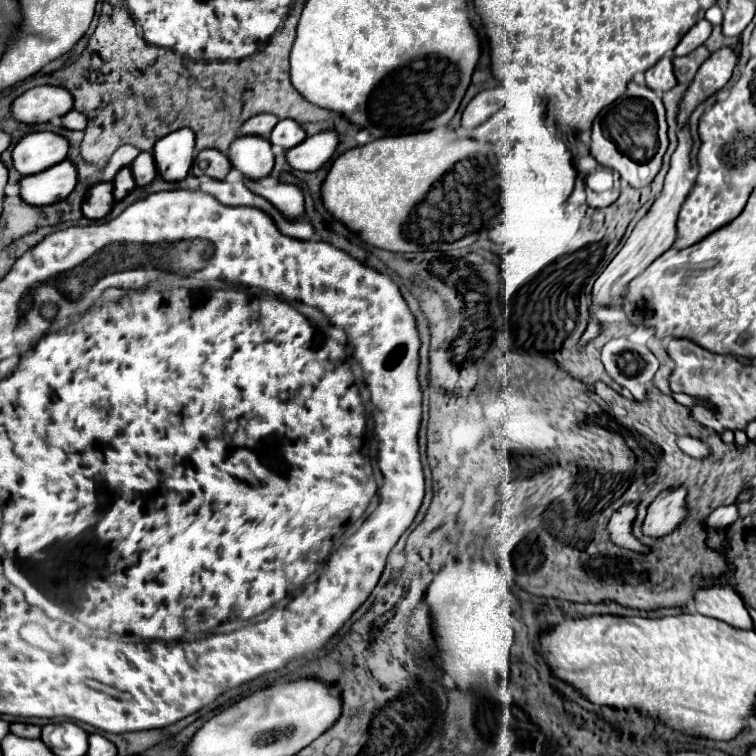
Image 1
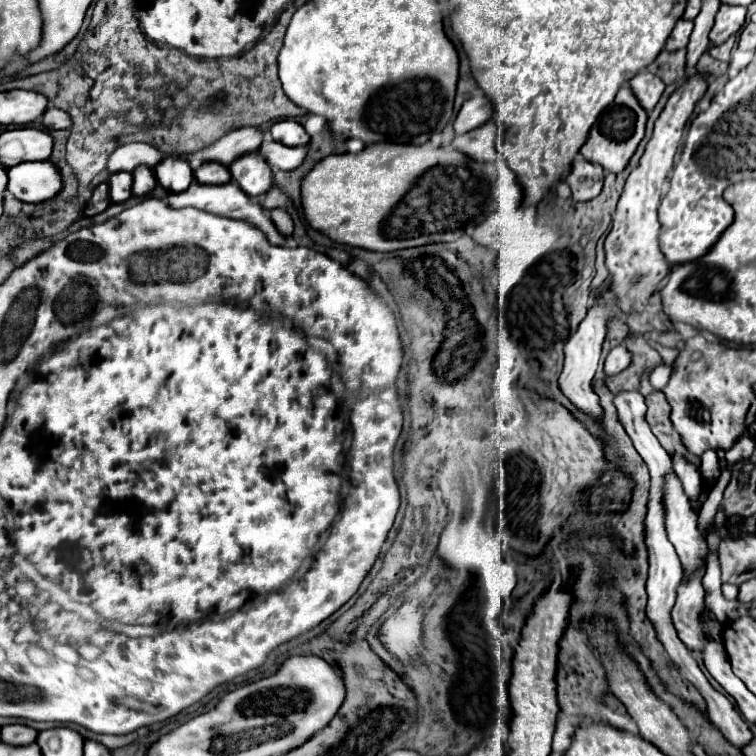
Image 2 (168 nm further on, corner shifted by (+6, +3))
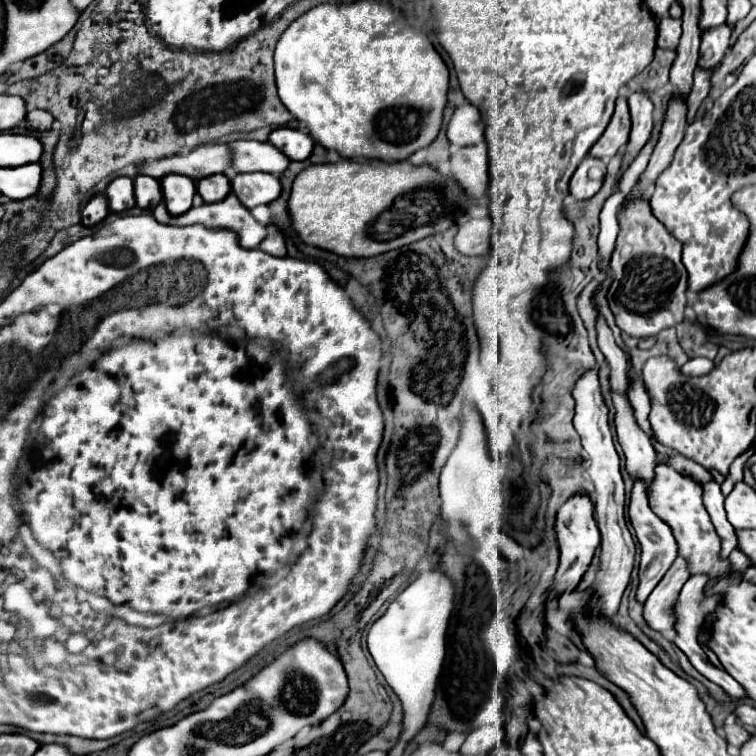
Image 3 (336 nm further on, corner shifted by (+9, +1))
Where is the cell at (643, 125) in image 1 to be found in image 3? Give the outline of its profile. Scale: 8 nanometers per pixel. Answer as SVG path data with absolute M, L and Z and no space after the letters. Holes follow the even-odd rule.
M617 97L615 113L613 113L605 133L601 135L601 139L591 147L589 155L593 155L597 159L615 157L617 151L629 141L629 133L631 133L631 117L629 117L627 99L625 97Z

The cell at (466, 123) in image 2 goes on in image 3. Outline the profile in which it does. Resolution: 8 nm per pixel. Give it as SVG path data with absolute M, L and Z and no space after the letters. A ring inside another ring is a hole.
M465 103L455 109L449 125L447 125L447 139L457 145L473 145L485 139L485 125L481 121L481 113L471 103Z

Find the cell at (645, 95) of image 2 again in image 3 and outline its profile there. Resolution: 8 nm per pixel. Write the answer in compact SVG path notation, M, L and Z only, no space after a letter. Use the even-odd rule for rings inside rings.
M635 91L629 95L629 109L631 109L631 121L633 121L633 129L631 129L631 137L629 137L629 147L625 153L625 167L635 159L635 155L639 153L639 149L647 143L651 129L653 129L653 101L647 97L645 91Z

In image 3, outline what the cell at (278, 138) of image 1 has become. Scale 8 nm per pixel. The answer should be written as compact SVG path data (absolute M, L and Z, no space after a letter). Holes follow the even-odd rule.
M277 127L277 129L271 131L269 141L275 147L279 147L293 161L303 161L313 151L313 139L311 139L311 135L307 135L307 133L299 131L299 129Z

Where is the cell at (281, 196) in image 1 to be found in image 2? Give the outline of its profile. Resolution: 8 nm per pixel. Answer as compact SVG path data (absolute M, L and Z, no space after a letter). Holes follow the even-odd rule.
M274 209L274 211L270 213L270 217L272 217L276 229L278 229L284 237L290 237L290 235L292 235L292 219L290 219L290 215L288 215L284 209Z

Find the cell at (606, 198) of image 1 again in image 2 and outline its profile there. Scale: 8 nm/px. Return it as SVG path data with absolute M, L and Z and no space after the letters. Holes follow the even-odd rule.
M578 155L570 175L566 177L566 183L572 189L574 201L590 201L602 191L604 169L600 165L586 161L582 155Z

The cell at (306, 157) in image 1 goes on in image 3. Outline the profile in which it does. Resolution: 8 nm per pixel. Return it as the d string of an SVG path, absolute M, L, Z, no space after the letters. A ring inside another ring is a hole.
M233 141L229 143L233 149L233 171L235 173L251 173L265 171L279 177L289 167L289 157L283 155L269 141Z

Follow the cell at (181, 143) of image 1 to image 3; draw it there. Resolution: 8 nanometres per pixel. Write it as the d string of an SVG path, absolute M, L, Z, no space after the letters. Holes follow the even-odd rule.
M171 173L161 179L161 191L171 215L181 215L183 211L187 211L187 207L191 207L191 199L195 195L195 183L185 175Z

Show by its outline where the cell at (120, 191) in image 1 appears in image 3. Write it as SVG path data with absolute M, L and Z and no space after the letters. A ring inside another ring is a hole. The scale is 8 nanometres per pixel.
M115 177L107 191L107 201L109 201L109 209L113 213L121 213L127 211L131 207L135 207L135 195L133 195L133 179L131 177Z

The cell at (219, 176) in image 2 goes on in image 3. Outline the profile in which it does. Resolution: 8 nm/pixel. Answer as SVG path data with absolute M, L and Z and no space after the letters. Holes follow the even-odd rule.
M209 175L199 179L197 183L197 193L203 197L205 203L215 203L215 199L223 199L231 191L231 183L225 175Z

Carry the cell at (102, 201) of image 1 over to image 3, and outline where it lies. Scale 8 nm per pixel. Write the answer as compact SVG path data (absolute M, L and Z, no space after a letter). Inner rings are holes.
M99 193L99 195L91 197L89 203L83 207L83 211L81 211L81 223L87 225L87 227L97 225L97 223L101 223L107 217L107 213L109 213L107 199L105 199L103 193Z

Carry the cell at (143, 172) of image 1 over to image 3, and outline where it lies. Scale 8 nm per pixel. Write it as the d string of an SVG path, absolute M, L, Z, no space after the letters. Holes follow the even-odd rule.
M137 175L133 179L133 187L135 187L135 199L137 205L141 209L153 209L155 203L159 203L161 195L161 185L157 179L147 177L147 175Z

